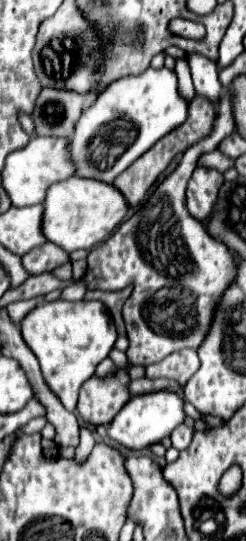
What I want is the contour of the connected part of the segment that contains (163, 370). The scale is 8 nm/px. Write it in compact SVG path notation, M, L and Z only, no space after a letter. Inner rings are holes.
M184 348L180 352L166 356L164 360L160 360L156 364L150 364L146 368L146 376L148 378L172 378L184 386L188 382L188 378L196 372L198 366L200 366L200 360L198 360L196 350Z

